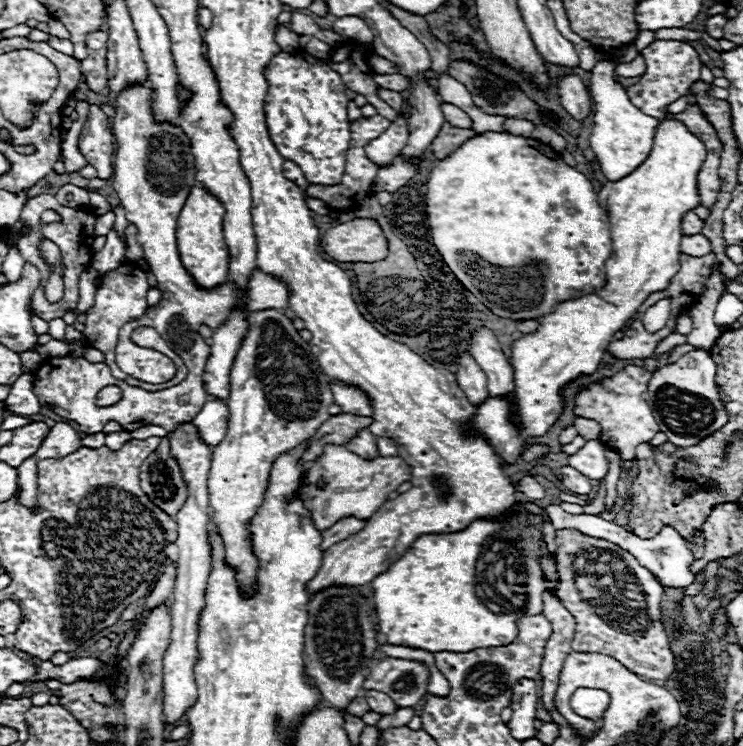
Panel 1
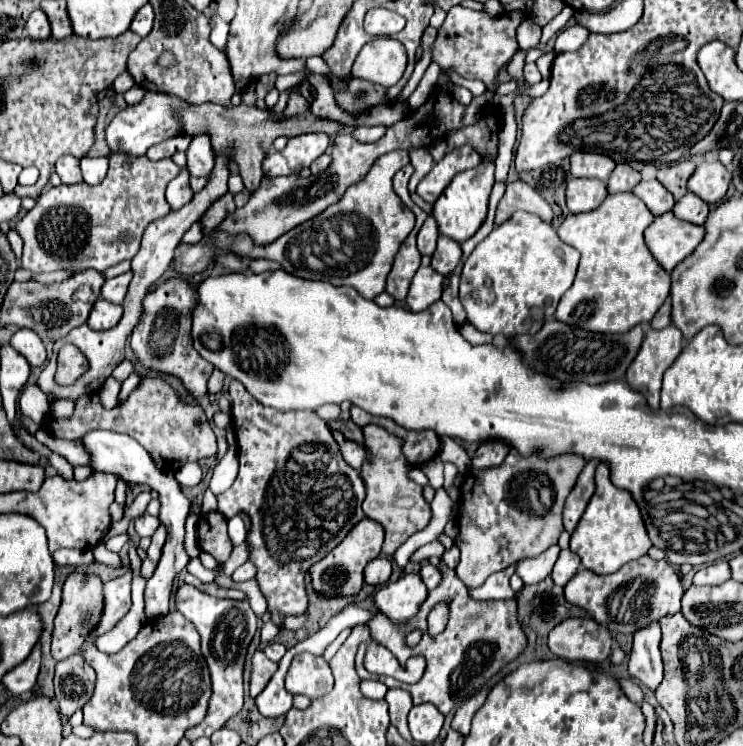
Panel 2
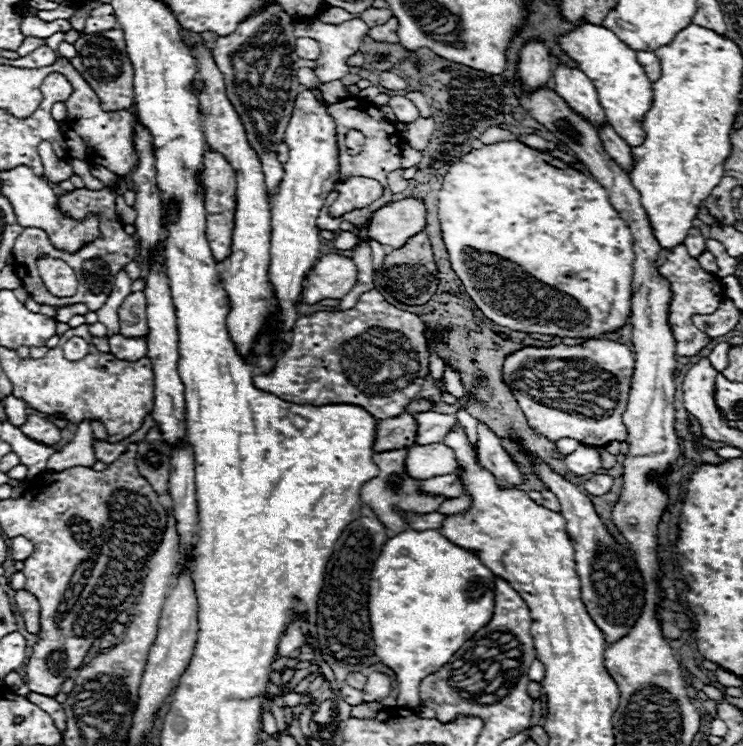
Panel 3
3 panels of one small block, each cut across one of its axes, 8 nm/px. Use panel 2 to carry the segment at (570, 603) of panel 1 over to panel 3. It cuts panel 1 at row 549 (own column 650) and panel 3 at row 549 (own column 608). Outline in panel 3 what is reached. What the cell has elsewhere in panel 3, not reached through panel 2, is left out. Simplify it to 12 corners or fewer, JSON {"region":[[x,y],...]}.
{"region":[[544,460],[574,546],[582,602],[612,644],[644,608],[636,556]]}

